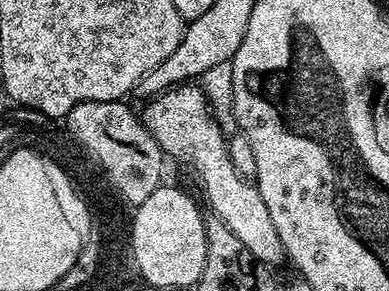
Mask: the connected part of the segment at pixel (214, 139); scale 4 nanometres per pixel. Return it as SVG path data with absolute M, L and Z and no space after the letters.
M199 85L175 86L165 94L151 99L145 105L148 107L142 110L144 127L152 133L169 159L178 158L192 166L204 189L204 198L212 208L211 213L222 220L222 224L226 224L226 228L230 228L238 240L242 240L246 252L250 252L250 256L257 258L264 266L276 268L286 258L282 240L278 240L278 228L274 228L274 220L270 220L270 212L262 201L255 181L243 178L238 168L230 164L226 134L220 131L208 107L207 96L196 86Z

